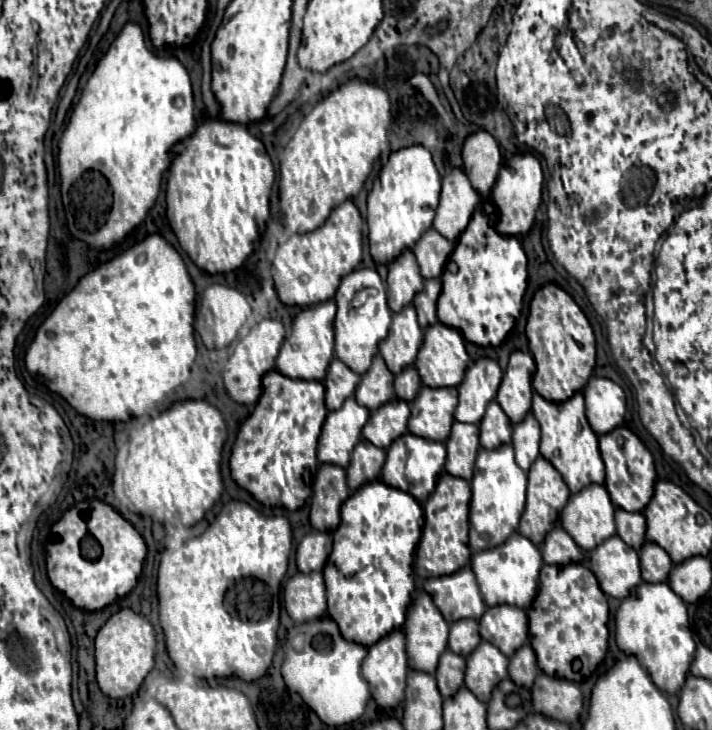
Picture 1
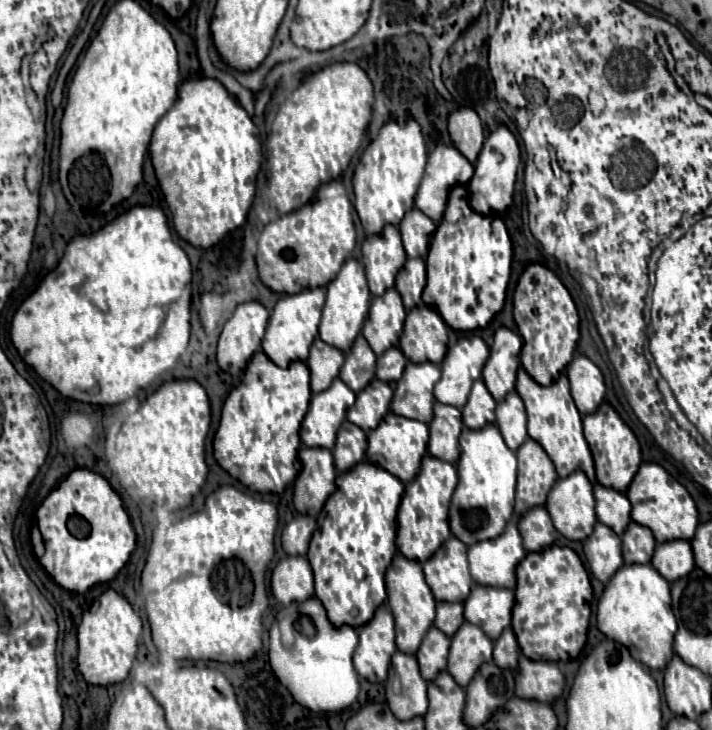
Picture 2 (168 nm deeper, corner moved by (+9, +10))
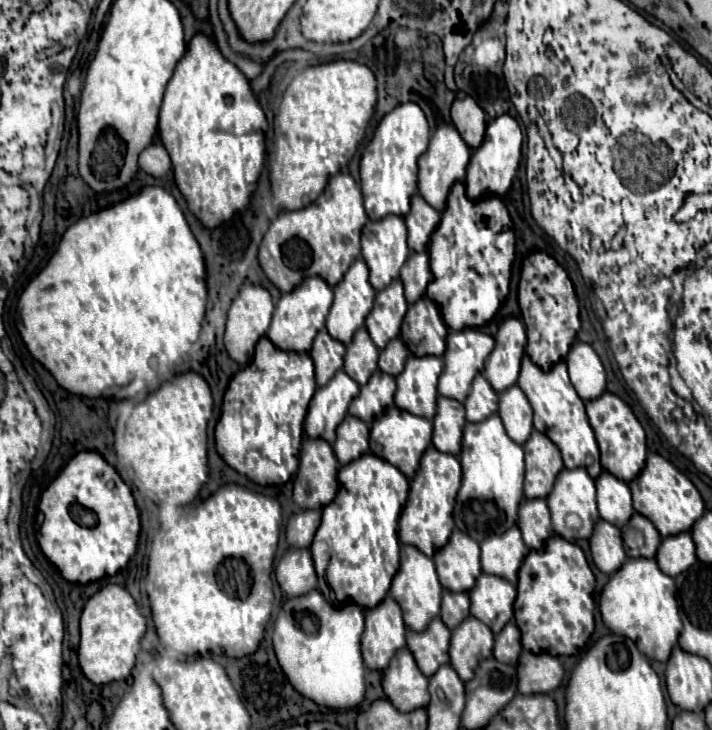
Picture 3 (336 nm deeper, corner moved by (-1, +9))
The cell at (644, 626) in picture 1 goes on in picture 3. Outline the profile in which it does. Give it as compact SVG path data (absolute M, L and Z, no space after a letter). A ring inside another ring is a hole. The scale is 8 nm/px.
M630 558L600 594L600 612L604 624L620 636L632 638L640 652L650 660L666 662L680 636L680 614L674 598L674 578L664 574L654 558Z

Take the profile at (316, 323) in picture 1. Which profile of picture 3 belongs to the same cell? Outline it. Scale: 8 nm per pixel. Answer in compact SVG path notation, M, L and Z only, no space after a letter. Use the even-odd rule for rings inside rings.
M304 278L304 282L296 290L284 294L276 304L272 324L266 336L272 340L274 346L280 346L280 350L308 352L312 348L312 338L316 338L316 334L326 324L330 306L332 306L332 288L322 278Z

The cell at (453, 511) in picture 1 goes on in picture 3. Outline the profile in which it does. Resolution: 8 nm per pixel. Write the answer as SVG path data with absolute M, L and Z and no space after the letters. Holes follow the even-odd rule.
M430 446L422 460L420 460L420 470L416 472L416 476L410 482L410 494L406 500L406 506L402 510L400 516L400 542L402 544L410 544L416 546L420 552L424 552L428 558L432 558L432 554L444 546L444 542L448 542L452 528L454 528L454 520L452 520L452 510L454 510L454 502L456 502L456 492L460 488L460 480L462 480L462 468L460 468L460 460L452 454L444 454L438 452L434 446Z

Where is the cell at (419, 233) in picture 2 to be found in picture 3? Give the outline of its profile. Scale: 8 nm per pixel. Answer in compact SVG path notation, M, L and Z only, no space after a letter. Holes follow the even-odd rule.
M420 194L412 196L412 208L404 216L406 228L408 228L408 248L414 252L426 252L430 244L430 236L440 224L440 212L434 210L420 198Z

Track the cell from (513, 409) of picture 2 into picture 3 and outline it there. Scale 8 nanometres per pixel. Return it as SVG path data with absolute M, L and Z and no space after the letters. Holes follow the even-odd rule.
M512 386L500 394L498 402L498 414L504 422L506 434L516 442L524 444L534 426L532 426L532 406L528 398L524 398L524 392L518 386Z

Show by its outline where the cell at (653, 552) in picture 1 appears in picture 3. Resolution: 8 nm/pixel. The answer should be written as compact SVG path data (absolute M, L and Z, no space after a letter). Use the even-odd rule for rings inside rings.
M634 514L630 522L622 528L624 550L628 558L654 558L662 542L658 530L642 514Z

